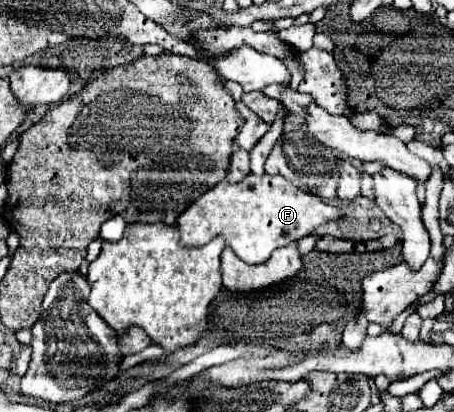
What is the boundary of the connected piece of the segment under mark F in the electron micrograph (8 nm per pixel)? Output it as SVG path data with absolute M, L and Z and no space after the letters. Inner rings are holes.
M248 173L238 183L230 183L228 179L216 183L212 189L208 189L202 197L198 197L194 203L188 205L188 209L184 209L180 213L176 225L180 227L182 245L198 247L198 245L206 245L216 235L224 235L226 243L236 251L236 255L242 261L246 261L246 263L262 263L262 261L266 261L266 257L270 257L270 253L274 249L290 245L290 243L298 241L300 237L314 233L316 227L332 223L332 221L338 221L342 217L344 215L342 215L342 211L338 207L334 207L330 203L324 203L314 193L306 193L306 191L298 189L296 185L292 185L282 175L268 175L268 173L254 175L254 173Z

